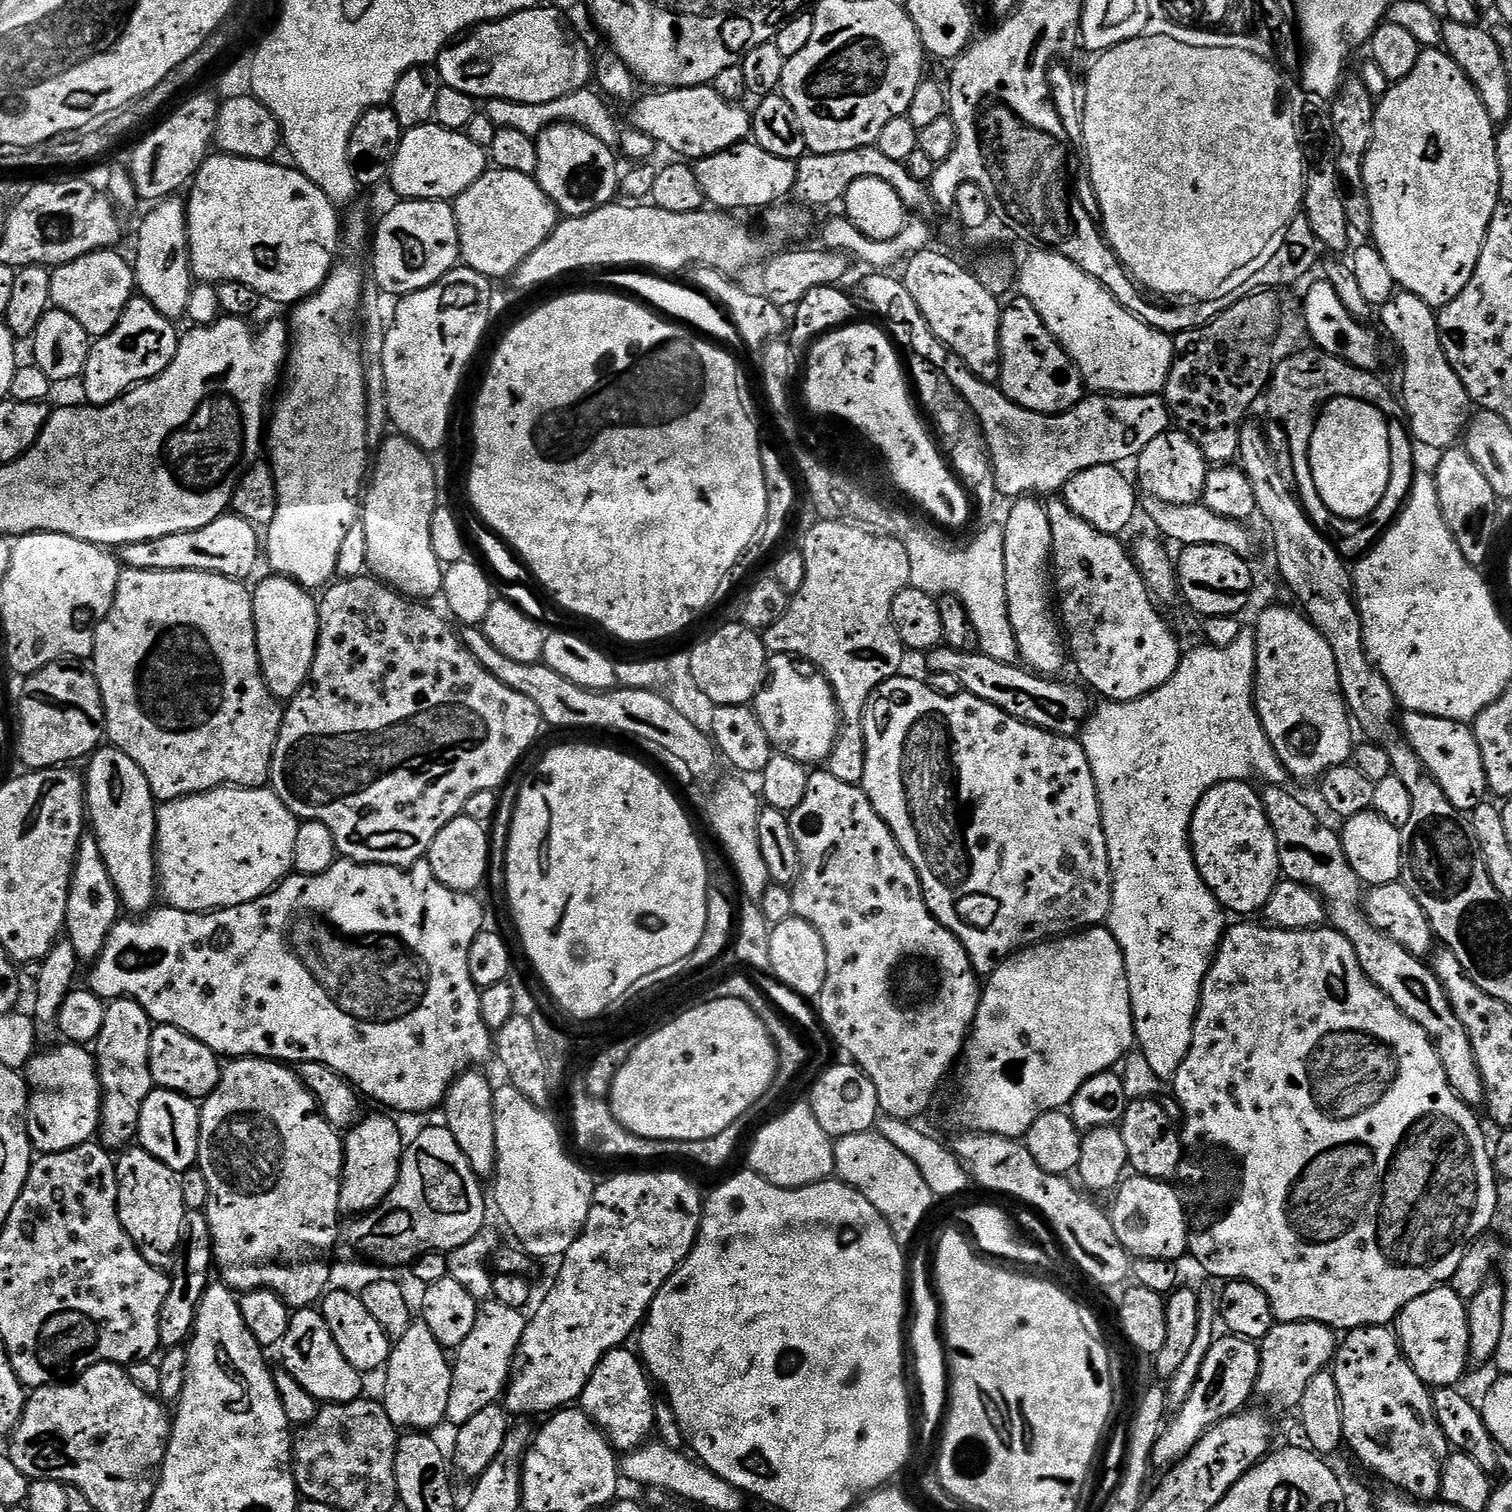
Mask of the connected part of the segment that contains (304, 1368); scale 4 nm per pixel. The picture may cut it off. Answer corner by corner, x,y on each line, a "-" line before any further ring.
315,1307
302,1308
291,1313
289,1328
279,1342
278,1352
282,1367
301,1384
314,1399
324,1404
348,1404
365,1395
364,1377
338,1350
338,1342
330,1334
323,1311

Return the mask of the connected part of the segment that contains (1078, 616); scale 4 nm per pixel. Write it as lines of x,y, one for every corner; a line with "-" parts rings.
1063,498
1049,499
1046,507
1052,535
1051,567
1054,569
1054,588
1057,593
1060,591
1059,615
1062,617
1062,631
1066,637
1071,663
1076,663
1076,668
1080,671
1079,679
1105,701
1142,698
1175,674
1180,665
1182,647
1176,641
1171,626
1160,617
1160,612
1156,609
1157,601
1149,592
1133,553
1124,549
1123,539
1107,536
1090,526
1090,522
1076,514

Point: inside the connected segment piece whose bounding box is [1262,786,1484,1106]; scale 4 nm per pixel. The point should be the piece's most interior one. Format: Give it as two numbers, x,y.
1309,853

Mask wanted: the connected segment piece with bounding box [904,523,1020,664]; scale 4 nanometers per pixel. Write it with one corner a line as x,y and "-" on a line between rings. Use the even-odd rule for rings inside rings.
997,523
984,529
964,550
951,552
928,536
925,529
910,532
904,543
910,559
910,586
939,597
953,594
966,606
974,630
978,630
979,651
998,662
1016,664
1020,656
1007,608
1004,530

